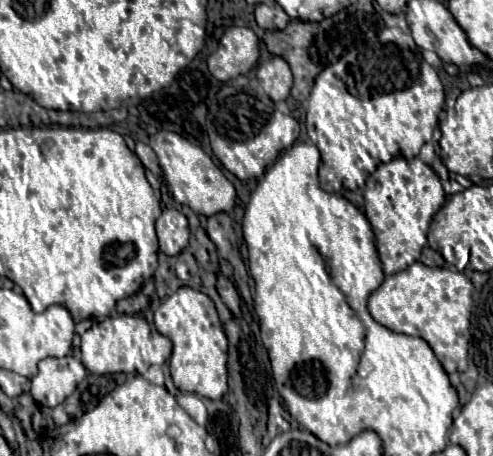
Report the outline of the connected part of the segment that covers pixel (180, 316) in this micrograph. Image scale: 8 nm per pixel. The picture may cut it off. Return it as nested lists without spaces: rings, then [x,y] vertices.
[[[180,287],[154,311],[154,325],[174,343],[170,357],[170,375],[174,385],[182,393],[196,393],[206,399],[222,399],[229,390],[226,379],[228,339],[218,319],[214,301],[200,291]]]

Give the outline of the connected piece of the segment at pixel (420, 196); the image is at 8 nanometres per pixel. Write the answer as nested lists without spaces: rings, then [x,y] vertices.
[[[396,157],[390,163],[378,165],[378,169],[368,177],[364,201],[366,217],[374,227],[376,249],[382,269],[386,275],[392,275],[404,271],[408,265],[418,261],[422,247],[427,243],[428,225],[434,213],[444,205],[446,193],[438,175],[418,157]]]

